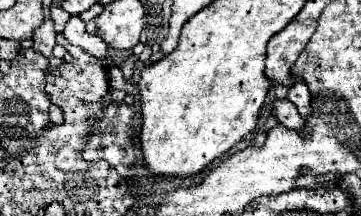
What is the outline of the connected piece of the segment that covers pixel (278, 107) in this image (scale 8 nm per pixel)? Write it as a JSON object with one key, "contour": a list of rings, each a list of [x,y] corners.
{"contour":[[[276,98],[274,100],[274,104],[272,104],[272,116],[280,124],[284,124],[286,128],[300,128],[304,124],[304,118],[298,114],[298,110],[290,104],[288,98],[284,98],[284,100]]]}

